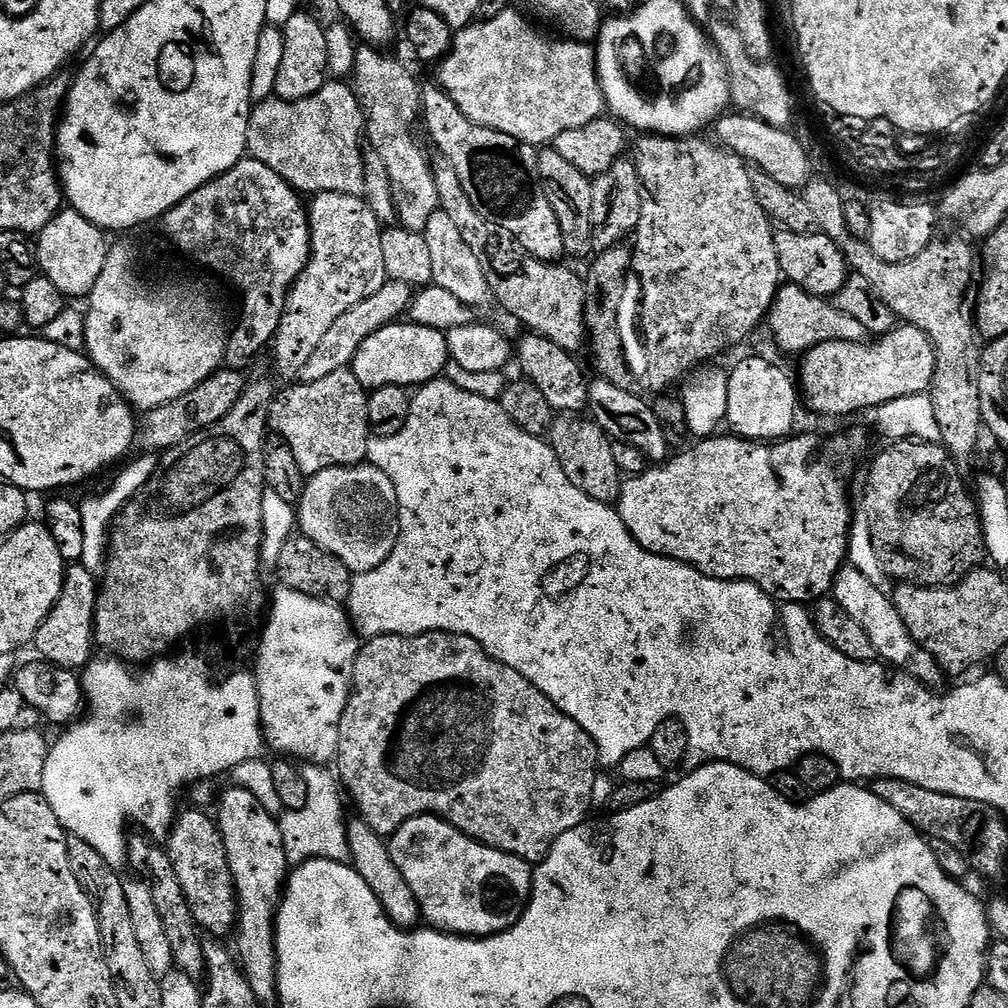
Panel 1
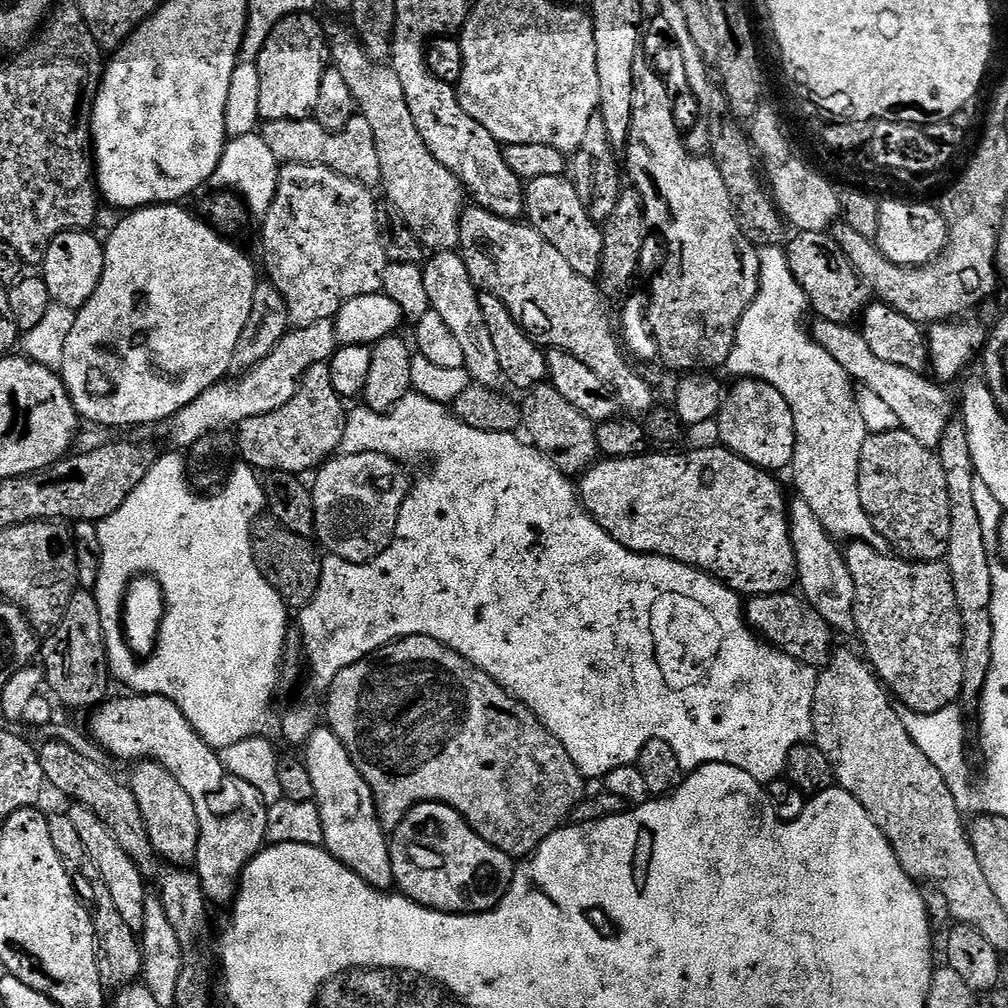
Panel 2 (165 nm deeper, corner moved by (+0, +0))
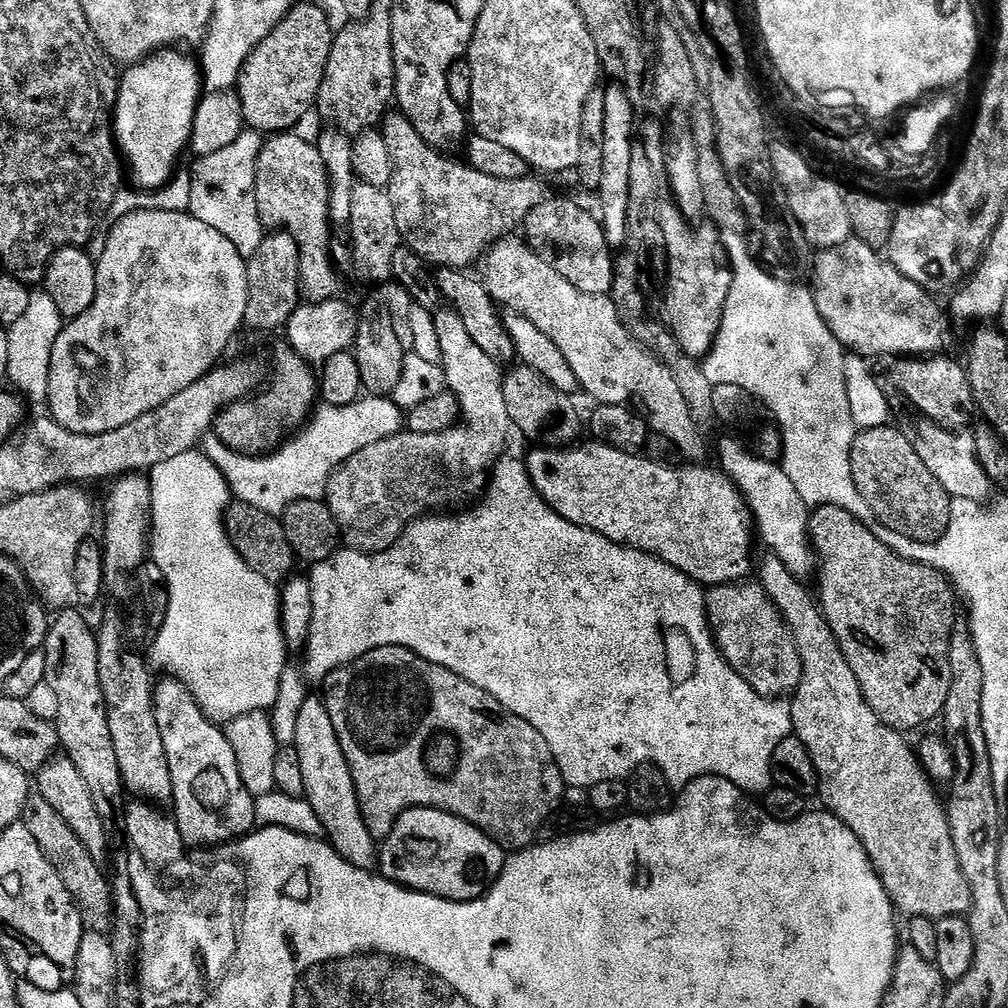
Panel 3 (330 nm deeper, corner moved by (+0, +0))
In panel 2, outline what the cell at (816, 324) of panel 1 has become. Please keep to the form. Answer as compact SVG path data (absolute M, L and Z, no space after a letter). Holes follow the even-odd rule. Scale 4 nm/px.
M817 319L815 323L816 325L811 325L810 331L818 346L822 346L822 350L826 350L826 354L830 354L830 358L834 358L834 362L838 362L838 366L842 366L842 370L846 370L846 374L857 385L874 390L874 394L880 395L890 405L890 410L898 414L903 431L914 434L914 438L918 438L922 446L939 449L940 439L954 419L953 397L951 400L944 393L947 391L924 372L906 370L906 366L894 366L894 362L882 362L882 358L870 351L866 338L855 327L821 319Z

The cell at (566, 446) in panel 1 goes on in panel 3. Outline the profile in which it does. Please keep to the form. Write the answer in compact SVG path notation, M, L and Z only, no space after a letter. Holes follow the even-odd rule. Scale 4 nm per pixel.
M516 366L511 369L512 373L503 377L502 398L506 398L506 414L508 415L509 425L516 428L524 436L529 436L532 440L540 440L544 446L568 446L573 443L572 440L580 432L580 416L576 413L576 408L572 405L573 397L571 395L559 392L542 374L523 366Z

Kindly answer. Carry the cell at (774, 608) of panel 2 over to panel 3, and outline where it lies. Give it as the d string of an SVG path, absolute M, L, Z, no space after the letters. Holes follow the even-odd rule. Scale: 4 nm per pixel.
M758 582L718 584L706 592L708 626L721 656L760 696L788 698L802 682L802 664L792 633Z

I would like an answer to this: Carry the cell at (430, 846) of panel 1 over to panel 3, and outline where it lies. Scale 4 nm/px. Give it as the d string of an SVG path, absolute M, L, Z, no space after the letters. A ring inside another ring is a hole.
M411 808L394 822L394 830L378 848L378 872L385 880L413 892L424 892L443 900L479 900L504 869L505 849L499 848L482 830L449 812L433 808Z

